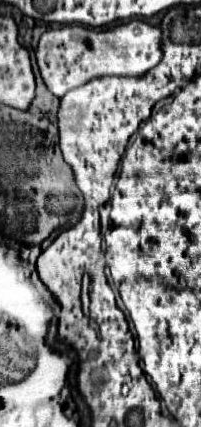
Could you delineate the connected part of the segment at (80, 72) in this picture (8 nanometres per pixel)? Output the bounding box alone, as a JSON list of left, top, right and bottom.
[36,21,162,99]

